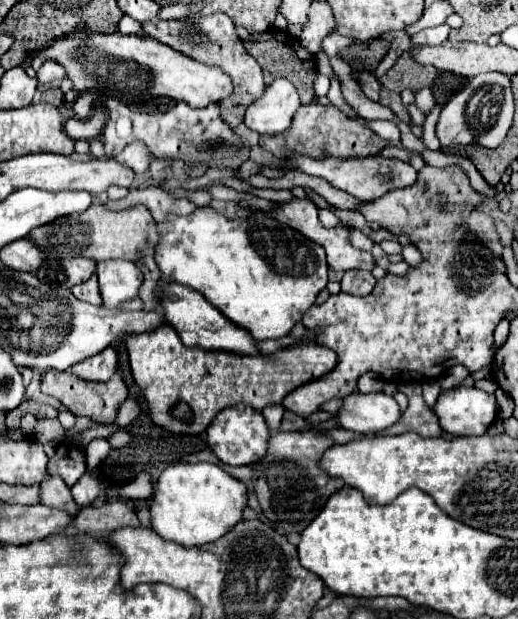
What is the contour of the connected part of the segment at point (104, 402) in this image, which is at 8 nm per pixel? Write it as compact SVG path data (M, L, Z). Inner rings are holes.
M54 371L54 373L44 373L42 379L42 393L56 397L58 401L62 401L64 407L68 407L76 417L88 417L100 425L110 425L114 423L120 405L128 399L128 389L122 381L122 377L118 373L114 373L114 377L106 383L94 383L94 381L84 381L76 375L72 375L70 371Z

